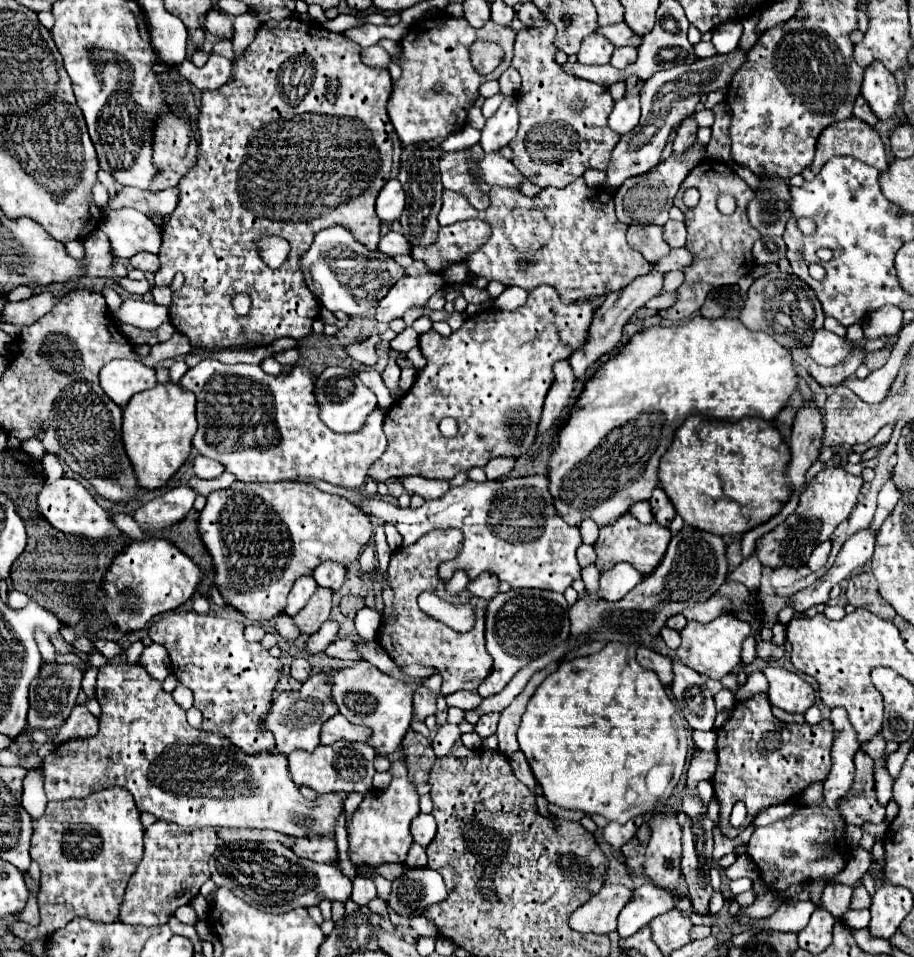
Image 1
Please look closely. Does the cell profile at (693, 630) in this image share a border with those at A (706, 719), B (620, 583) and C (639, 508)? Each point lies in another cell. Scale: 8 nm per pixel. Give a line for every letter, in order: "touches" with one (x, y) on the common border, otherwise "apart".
A: touches (693, 669)
B: apart
C: apart

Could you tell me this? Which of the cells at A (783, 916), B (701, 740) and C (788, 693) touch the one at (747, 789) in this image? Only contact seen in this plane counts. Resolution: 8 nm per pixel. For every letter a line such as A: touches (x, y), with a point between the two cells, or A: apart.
A: apart
B: touches (716, 740)
C: touches (768, 700)

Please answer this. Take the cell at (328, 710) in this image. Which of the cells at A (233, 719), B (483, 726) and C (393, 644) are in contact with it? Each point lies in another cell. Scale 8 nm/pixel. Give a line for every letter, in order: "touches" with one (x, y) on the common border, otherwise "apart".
A: touches (268, 728)
B: apart
C: apart

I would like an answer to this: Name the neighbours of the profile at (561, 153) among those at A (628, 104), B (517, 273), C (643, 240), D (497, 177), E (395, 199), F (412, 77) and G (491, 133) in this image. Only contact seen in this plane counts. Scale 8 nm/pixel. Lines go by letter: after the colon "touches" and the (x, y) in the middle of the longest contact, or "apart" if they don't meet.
A: touches (607, 121)
B: touches (562, 186)
C: apart
D: touches (516, 168)
E: apart
F: touches (513, 49)
G: touches (518, 120)

